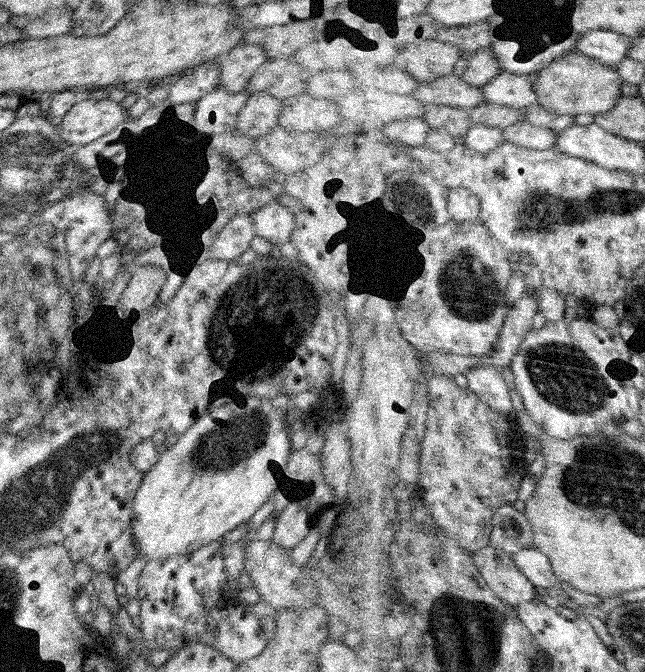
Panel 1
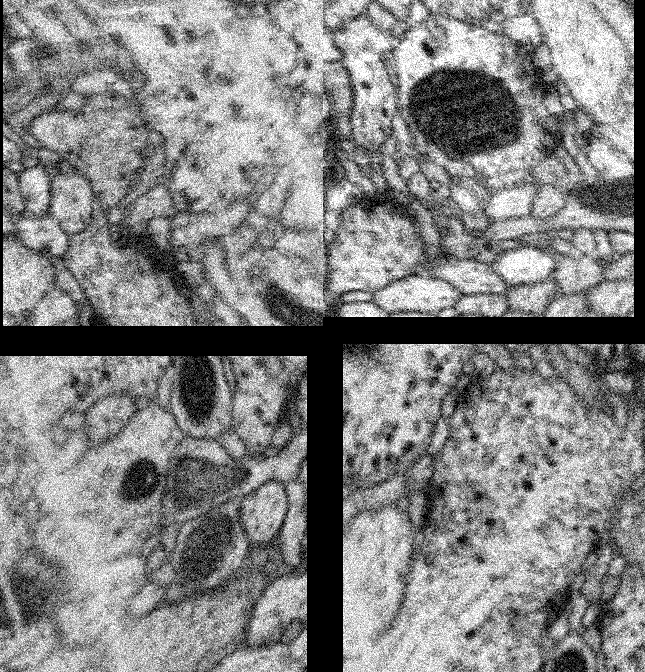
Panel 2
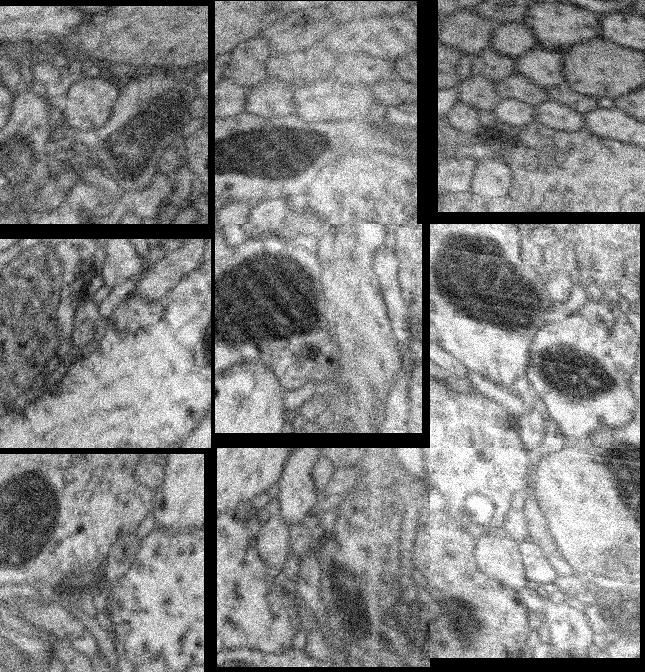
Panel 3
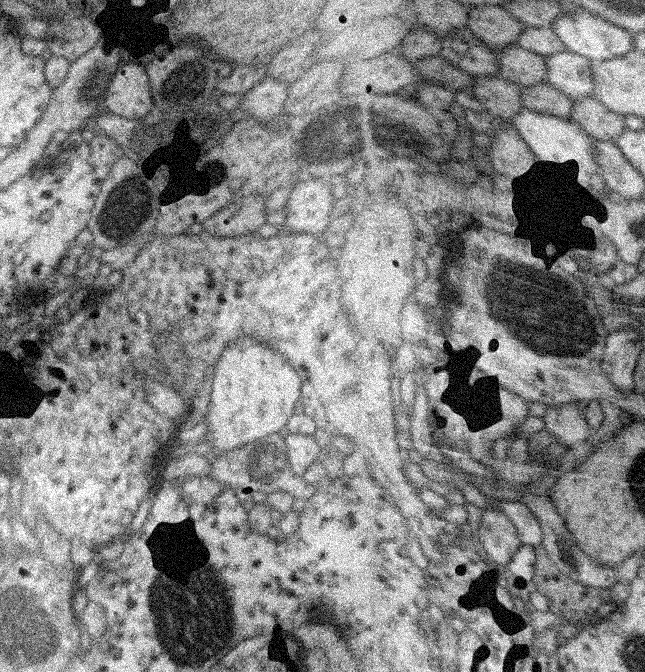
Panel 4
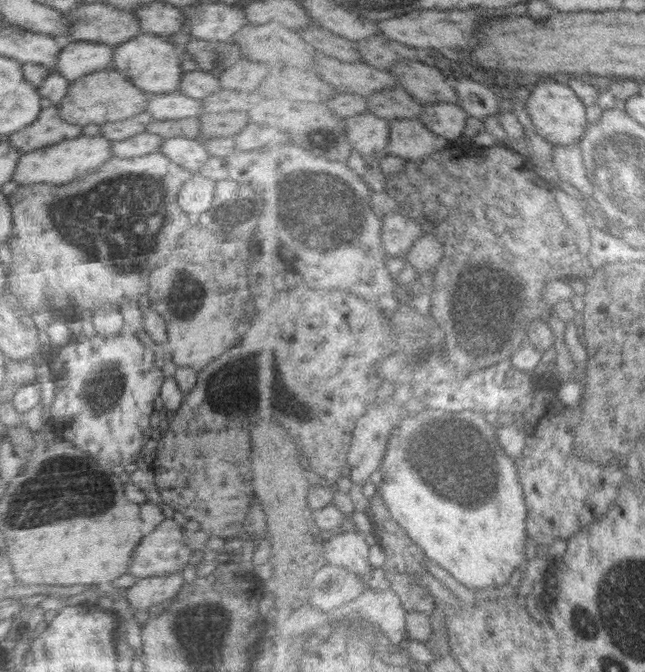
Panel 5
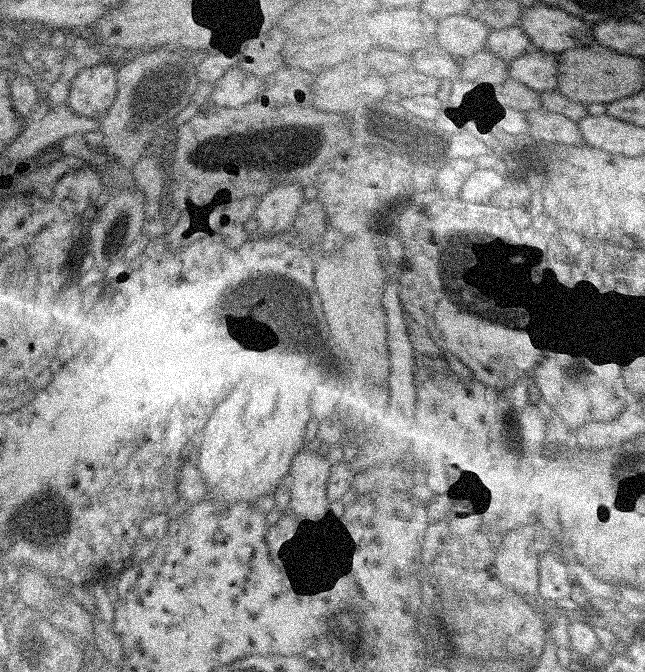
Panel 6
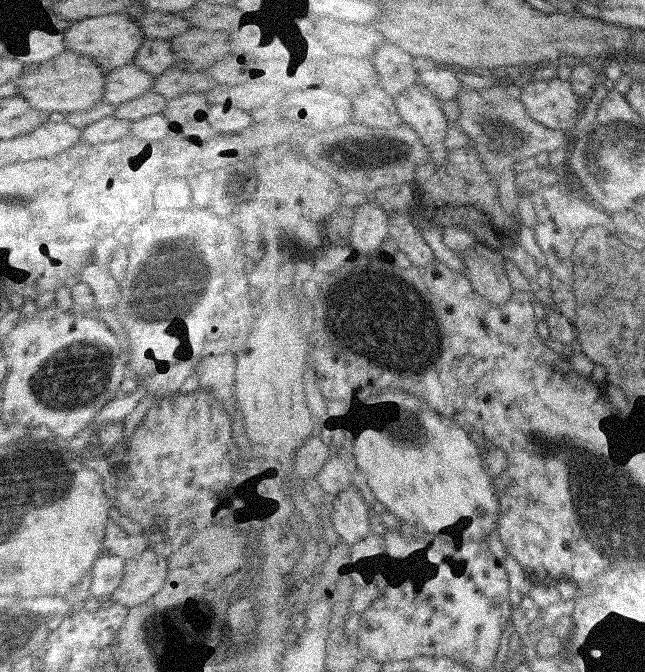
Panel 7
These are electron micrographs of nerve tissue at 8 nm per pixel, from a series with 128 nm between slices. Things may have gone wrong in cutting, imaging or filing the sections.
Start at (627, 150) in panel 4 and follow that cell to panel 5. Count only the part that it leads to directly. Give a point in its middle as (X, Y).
(57, 164)

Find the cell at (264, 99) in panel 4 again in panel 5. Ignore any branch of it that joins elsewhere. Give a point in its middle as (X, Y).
(444, 121)

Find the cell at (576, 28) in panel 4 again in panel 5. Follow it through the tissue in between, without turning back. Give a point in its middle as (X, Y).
(149, 64)

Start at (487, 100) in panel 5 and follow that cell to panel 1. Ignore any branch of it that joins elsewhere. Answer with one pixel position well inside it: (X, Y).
(185, 90)

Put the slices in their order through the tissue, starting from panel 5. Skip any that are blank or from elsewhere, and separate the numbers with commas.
5, 1, 7, 3, 6, 2, 4

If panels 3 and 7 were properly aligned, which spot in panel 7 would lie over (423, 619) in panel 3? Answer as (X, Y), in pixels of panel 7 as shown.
(222, 624)

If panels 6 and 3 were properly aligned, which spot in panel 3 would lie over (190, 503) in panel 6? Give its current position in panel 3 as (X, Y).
(166, 505)

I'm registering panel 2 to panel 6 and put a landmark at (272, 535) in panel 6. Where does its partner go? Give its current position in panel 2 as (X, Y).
(314, 112)

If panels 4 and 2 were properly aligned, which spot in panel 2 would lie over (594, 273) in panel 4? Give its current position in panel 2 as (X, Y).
(438, 178)

